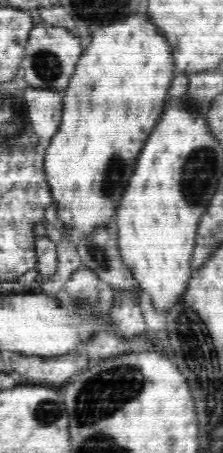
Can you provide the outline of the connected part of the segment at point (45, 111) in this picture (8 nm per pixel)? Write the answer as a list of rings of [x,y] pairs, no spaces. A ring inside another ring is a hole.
[[[24,83],[24,99],[28,105],[28,124],[35,138],[51,141],[62,120],[63,92],[42,90]]]

